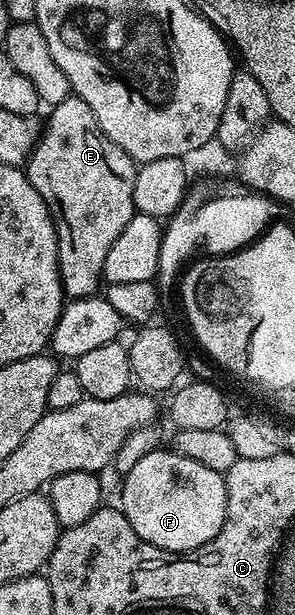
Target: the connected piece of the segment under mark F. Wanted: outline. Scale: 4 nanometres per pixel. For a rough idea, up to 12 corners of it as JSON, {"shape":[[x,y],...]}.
{"shape":[[153,449],[129,469],[120,512],[168,553],[223,527],[222,474]]}

